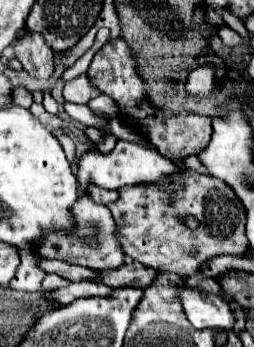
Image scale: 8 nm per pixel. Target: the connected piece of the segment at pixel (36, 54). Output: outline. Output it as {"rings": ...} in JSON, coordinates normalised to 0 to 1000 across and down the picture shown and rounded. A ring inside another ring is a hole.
{"rings":[[[94,92],[71,115],[63,167],[94,202],[134,225],[205,225],[213,213],[213,150],[173,127],[173,110],[134,92]]]}

